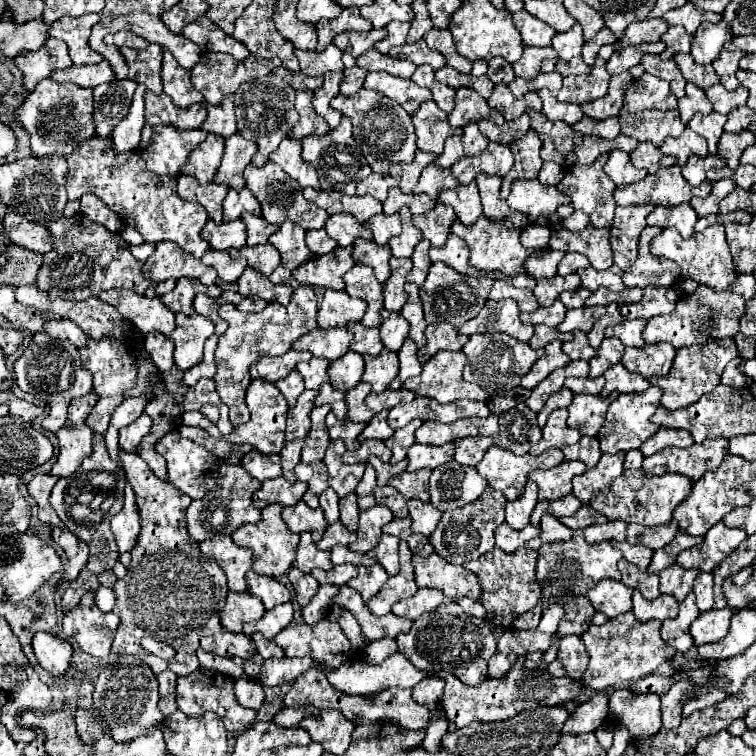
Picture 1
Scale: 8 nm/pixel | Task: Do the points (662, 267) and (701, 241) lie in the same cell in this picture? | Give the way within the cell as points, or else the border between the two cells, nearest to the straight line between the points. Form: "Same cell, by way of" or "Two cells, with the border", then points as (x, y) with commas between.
Two cells, with the border (663, 229), (651, 241), (650, 252), (654, 256), (664, 257), (678, 263), (681, 279)

